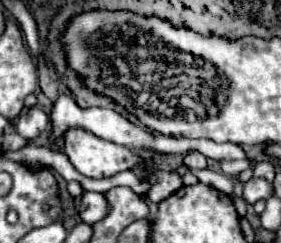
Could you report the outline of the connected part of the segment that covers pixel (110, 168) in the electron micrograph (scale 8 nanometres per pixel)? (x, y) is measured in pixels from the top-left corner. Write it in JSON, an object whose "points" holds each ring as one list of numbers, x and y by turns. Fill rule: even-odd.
{"points":[[73,128,65,134,65,154,77,172,89,178,107,178,117,172,141,166,135,150,105,142,95,134]]}

